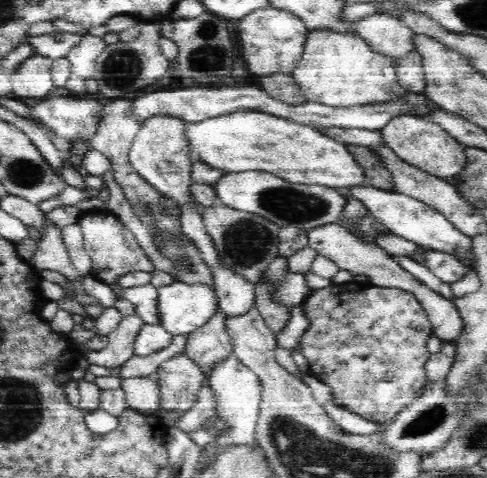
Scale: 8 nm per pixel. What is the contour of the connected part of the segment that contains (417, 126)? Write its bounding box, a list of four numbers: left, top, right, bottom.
[382,114,466,178]

